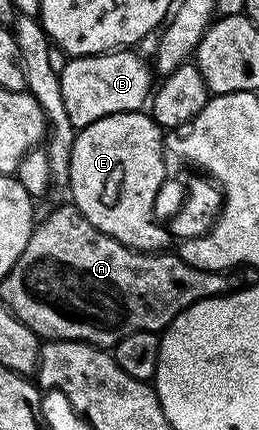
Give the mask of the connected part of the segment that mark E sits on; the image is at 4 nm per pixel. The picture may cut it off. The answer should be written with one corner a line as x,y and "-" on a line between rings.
145,110
112,113
92,121
75,134
68,189
72,205
100,229
126,247
143,253
162,253
172,243
165,226
154,220
154,206
166,179
164,131

